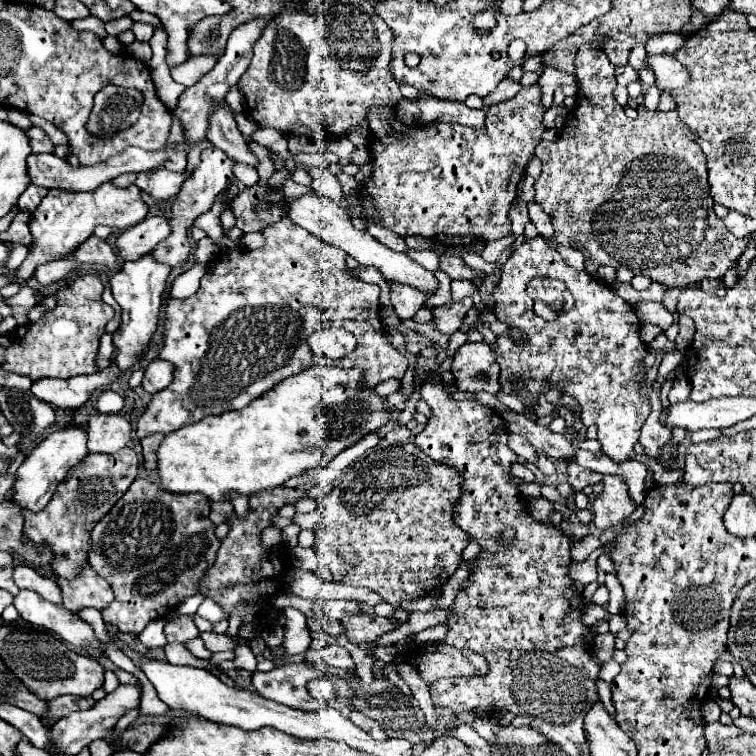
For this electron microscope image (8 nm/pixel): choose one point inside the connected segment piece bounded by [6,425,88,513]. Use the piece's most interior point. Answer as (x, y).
(36, 479)

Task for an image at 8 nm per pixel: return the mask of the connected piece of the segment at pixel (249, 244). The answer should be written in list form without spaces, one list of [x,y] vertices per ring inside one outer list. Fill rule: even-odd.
[[[246,233],[242,239],[242,245],[246,249],[258,249],[264,245],[264,237],[262,237],[262,233]]]

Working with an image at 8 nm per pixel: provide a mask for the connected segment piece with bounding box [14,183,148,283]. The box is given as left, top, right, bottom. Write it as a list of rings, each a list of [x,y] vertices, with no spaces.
[[[112,183],[100,185],[96,191],[90,193],[62,193],[62,189],[50,189],[48,195],[42,199],[42,203],[36,207],[36,211],[30,215],[28,227],[32,233],[30,253],[26,261],[16,269],[14,279],[16,281],[28,281],[34,277],[36,269],[44,263],[58,261],[64,255],[72,253],[82,245],[88,237],[94,235],[96,225],[108,225],[114,229],[128,229],[136,223],[140,223],[148,215],[148,205],[140,197],[140,189],[136,185],[130,185],[128,189],[114,187]]]

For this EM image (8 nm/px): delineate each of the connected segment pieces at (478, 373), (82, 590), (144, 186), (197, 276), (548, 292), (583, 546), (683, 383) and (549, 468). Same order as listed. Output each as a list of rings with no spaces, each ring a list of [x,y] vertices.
[[[482,341],[458,347],[450,371],[462,393],[500,393],[500,365],[492,349]]]
[[[84,565],[76,579],[56,577],[56,583],[62,591],[62,605],[74,613],[84,607],[92,607],[102,613],[114,599],[110,585],[90,565]]]
[[[160,165],[158,169],[140,173],[138,179],[136,179],[136,185],[138,185],[146,195],[150,195],[152,199],[164,201],[164,199],[172,199],[172,197],[174,197],[174,183],[178,183],[178,185],[176,185],[176,193],[178,193],[180,185],[182,185],[186,179],[188,179],[188,171],[174,173],[174,171],[168,171],[168,169],[164,169],[164,167]]]
[[[196,264],[188,271],[176,277],[169,291],[170,298],[186,299],[196,293],[200,280],[207,270],[207,264]]]
[[[534,277],[528,283],[528,295],[534,299],[542,299],[546,303],[552,303],[554,299],[560,299],[566,291],[564,282],[546,277]]]
[[[588,535],[580,542],[576,542],[571,545],[570,552],[572,553],[572,559],[576,562],[585,561],[589,554],[593,550],[601,547],[603,543],[604,540],[592,535]]]
[[[685,377],[679,378],[672,386],[668,399],[670,403],[683,402],[689,399],[691,386]]]
[[[538,453],[538,457],[536,457],[536,467],[538,467],[544,475],[552,475],[552,473],[556,471],[554,461],[550,461],[544,453]]]

